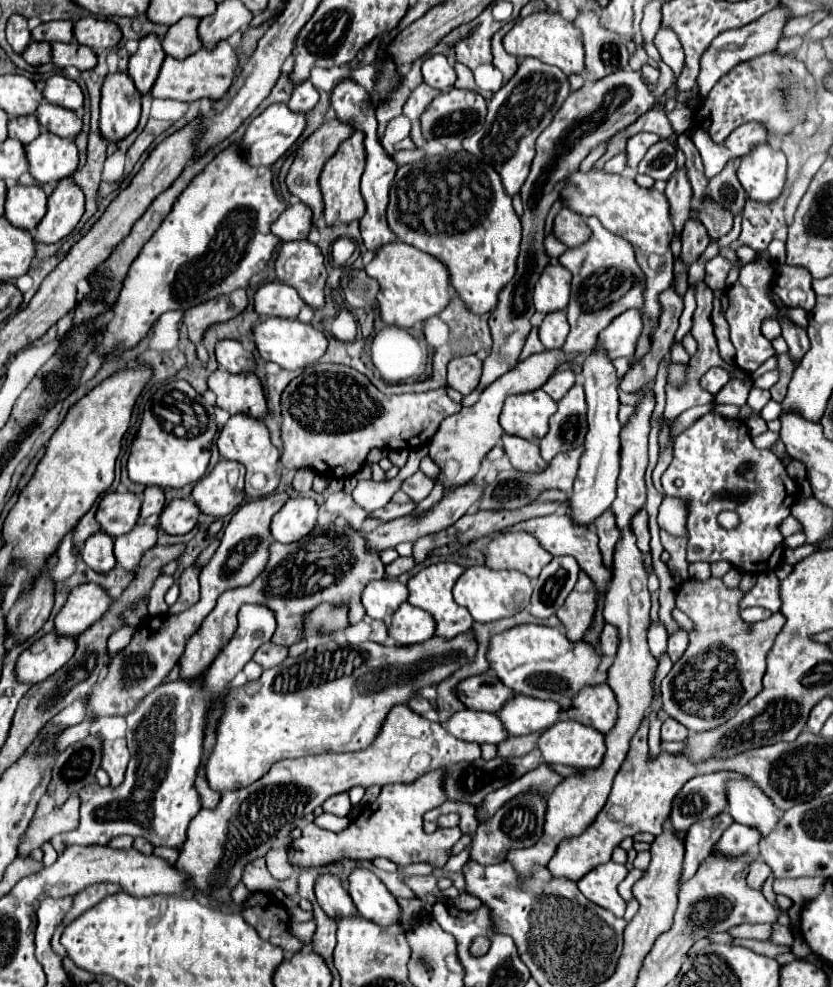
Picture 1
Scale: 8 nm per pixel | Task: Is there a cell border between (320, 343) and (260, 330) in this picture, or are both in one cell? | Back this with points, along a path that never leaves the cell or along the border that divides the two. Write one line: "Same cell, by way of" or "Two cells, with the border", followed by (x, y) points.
Same cell, by way of (283, 334)

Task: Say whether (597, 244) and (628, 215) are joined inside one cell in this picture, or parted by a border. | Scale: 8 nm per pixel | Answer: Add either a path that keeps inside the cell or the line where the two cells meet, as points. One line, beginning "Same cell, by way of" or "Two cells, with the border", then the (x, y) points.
Two cells, with the border (585, 219), (593, 216), (597, 217), (606, 229), (629, 241), (634, 246), (635, 258), (644, 276)

